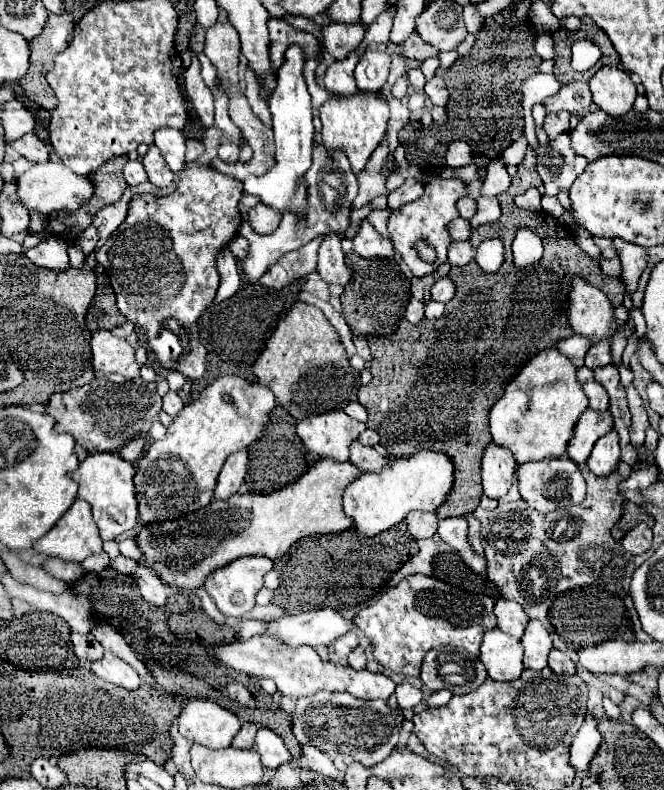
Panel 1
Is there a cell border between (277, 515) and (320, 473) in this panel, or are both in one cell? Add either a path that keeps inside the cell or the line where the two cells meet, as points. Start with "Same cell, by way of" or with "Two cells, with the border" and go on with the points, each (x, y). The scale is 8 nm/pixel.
Same cell, by way of (305, 501)

